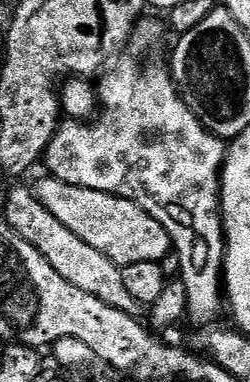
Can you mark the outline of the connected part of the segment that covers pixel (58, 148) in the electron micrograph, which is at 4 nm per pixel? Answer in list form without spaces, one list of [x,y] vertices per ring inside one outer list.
[[[127,56],[124,60],[116,59],[111,67],[106,69],[105,74],[100,75],[97,80],[97,115],[90,121],[80,122],[68,119],[66,122],[60,123],[59,129],[53,134],[53,138],[49,142],[45,153],[46,171],[50,175],[56,176],[61,182],[65,182],[69,186],[81,186],[89,190],[97,190],[105,194],[113,194],[125,198],[129,202],[133,202],[137,206],[141,206],[141,210],[145,210],[145,214],[149,214],[153,218],[157,218],[157,222],[161,222],[161,226],[165,226],[165,230],[171,239],[171,247],[173,253],[180,258],[180,274],[178,279],[185,282],[185,294],[187,295],[187,316],[195,319],[194,322],[199,326],[214,325],[219,319],[219,311],[225,308],[225,289],[223,286],[223,257],[227,254],[227,241],[223,238],[223,211],[219,209],[219,182],[223,175],[223,160],[227,156],[228,145],[220,140],[209,130],[205,130],[205,126],[201,126],[198,115],[193,110],[189,110],[189,106],[185,106],[185,102],[179,97],[179,91],[175,88],[175,81],[171,79],[171,74],[166,63],[163,64],[147,64],[142,68],[133,57]]]

